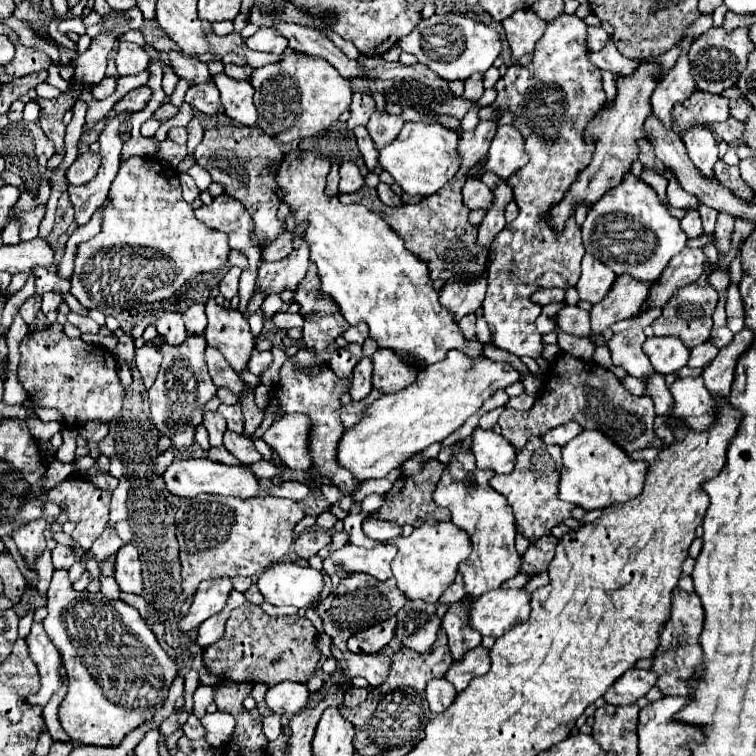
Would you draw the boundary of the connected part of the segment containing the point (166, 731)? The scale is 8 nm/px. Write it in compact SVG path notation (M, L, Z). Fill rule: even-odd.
M187 711L187 713L173 713L171 717L167 717L167 719L161 723L161 727L159 727L159 729L163 731L163 735L165 735L165 737L169 737L175 729L179 729L179 727L187 721L187 717L189 717L191 713L193 713L193 711Z

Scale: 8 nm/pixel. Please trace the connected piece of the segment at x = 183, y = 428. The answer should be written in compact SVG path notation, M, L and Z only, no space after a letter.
M203 335L199 337L187 337L183 345L171 347L161 345L163 365L159 371L157 381L147 391L149 403L151 403L151 423L159 431L159 435L165 435L171 439L173 447L177 451L185 451L195 443L195 429L203 423L203 405L215 397L217 389L207 373L203 351L207 347L207 341Z

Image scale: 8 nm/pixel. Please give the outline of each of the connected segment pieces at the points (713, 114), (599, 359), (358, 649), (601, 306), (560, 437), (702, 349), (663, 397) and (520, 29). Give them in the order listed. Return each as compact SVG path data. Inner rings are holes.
M695 91L695 97L681 101L671 111L673 131L683 137L695 125L711 125L713 121L727 121L729 117L729 99L723 95L711 95Z
M605 345L596 347L593 361L605 369L609 369L613 365L611 354Z
M395 617L381 621L379 625L365 629L363 633L355 633L355 637L351 637L347 647L351 653L367 653L367 655L379 653L395 637L395 627L397 627Z
M627 273L617 275L607 297L593 305L591 309L591 327L597 333L603 333L613 323L629 319L639 313L639 303L649 293L649 281L639 281Z
M569 421L569 423L561 425L561 427L551 429L551 433L547 433L547 435L543 437L543 441L545 441L547 445L559 445L559 447L565 447L565 445L567 445L573 437L577 437L581 431L583 431L583 429L581 429L575 421Z
M709 341L703 345L697 345L691 349L689 367L707 367L715 359L717 353L719 353L719 349L715 349L715 345L711 345Z
M655 373L647 379L643 379L643 383L645 383L645 395L651 397L655 403L655 413L665 419L673 419L669 413L673 401L671 401L671 393L665 385L665 377L661 373Z
M531 9L515 11L507 21L503 21L503 29L511 45L513 57L519 59L521 55L531 53L535 49L535 43L541 39L545 27L547 21L539 19L537 13L533 13Z

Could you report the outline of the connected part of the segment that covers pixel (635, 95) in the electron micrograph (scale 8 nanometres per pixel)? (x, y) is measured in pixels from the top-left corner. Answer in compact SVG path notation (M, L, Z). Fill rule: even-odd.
M645 63L641 65L641 69L637 69L637 73L633 73L631 77L621 77L617 79L617 97L613 101L611 107L605 107L599 117L595 117L587 129L585 129L585 137L587 141L595 143L595 155L593 161L587 169L583 169L583 173L579 173L577 181L571 185L567 197L549 213L555 229L563 229L565 221L575 213L577 203L587 203L593 205L595 201L599 201L599 197L603 197L603 193L607 193L607 189L619 185L621 175L629 171L631 163L637 159L637 139L645 137L643 133L643 123L651 113L651 93L657 87L655 75L657 73L657 65Z

